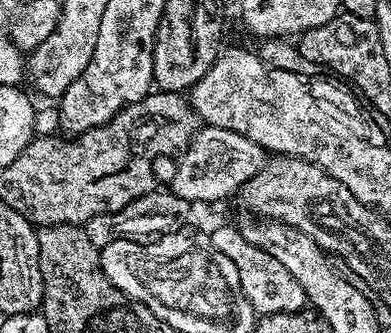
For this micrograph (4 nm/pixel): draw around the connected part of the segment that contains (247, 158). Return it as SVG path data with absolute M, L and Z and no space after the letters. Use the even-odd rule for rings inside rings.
M209 125L199 126L186 150L182 152L174 167L174 176L168 183L169 190L186 199L192 205L214 203L217 199L226 199L229 195L237 196L242 186L260 169L268 158L268 153L256 141L248 141L232 129L220 129Z

